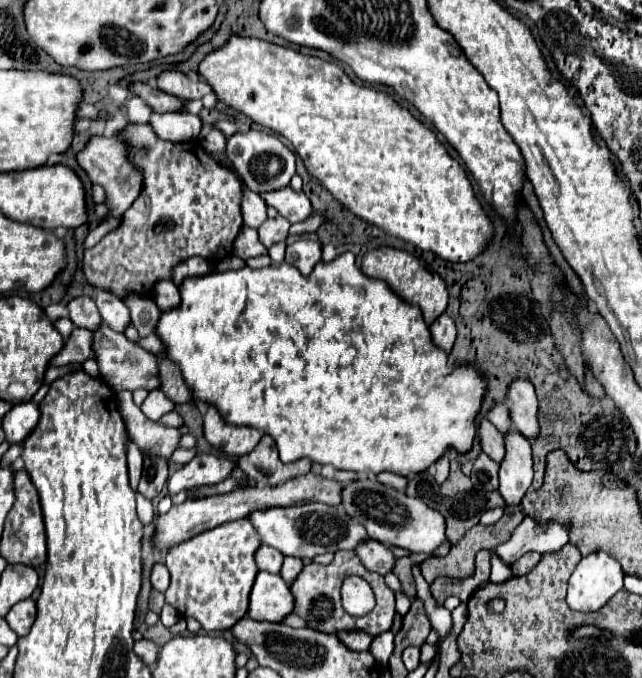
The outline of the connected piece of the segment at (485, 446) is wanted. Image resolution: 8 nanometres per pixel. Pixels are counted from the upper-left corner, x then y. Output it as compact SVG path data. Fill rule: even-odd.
M488 419L480 421L478 435L482 451L488 453L488 457L492 457L496 463L500 463L504 457L504 435Z

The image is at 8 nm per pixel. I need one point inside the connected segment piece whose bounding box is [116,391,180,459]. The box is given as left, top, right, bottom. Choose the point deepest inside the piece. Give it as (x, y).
(154, 440)

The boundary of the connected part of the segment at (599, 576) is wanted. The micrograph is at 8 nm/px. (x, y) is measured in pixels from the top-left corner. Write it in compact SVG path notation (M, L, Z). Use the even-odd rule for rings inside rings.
M598 551L582 557L568 581L566 603L574 611L600 609L624 587L624 571L616 559Z

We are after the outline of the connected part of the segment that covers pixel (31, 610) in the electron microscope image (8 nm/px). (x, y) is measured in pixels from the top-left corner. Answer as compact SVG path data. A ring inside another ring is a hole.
M24 599L20 603L16 603L8 615L6 615L6 621L10 625L10 629L16 633L16 635L26 635L32 627L36 619L36 603L32 599Z

